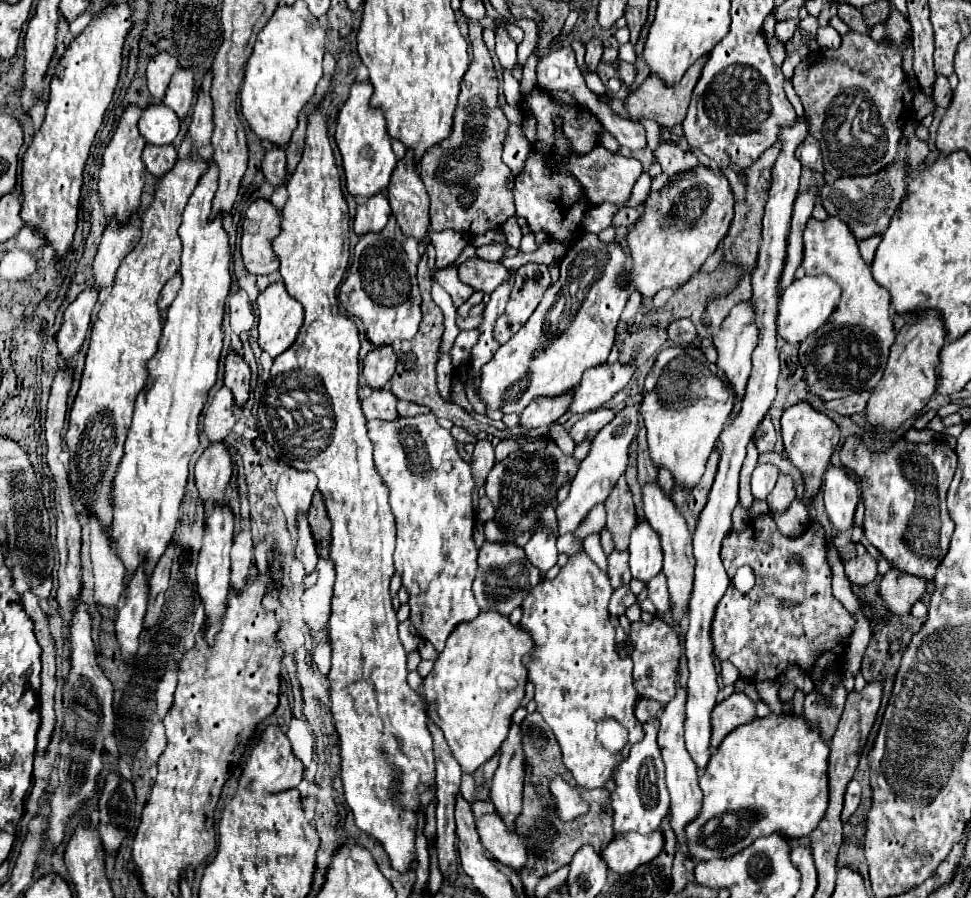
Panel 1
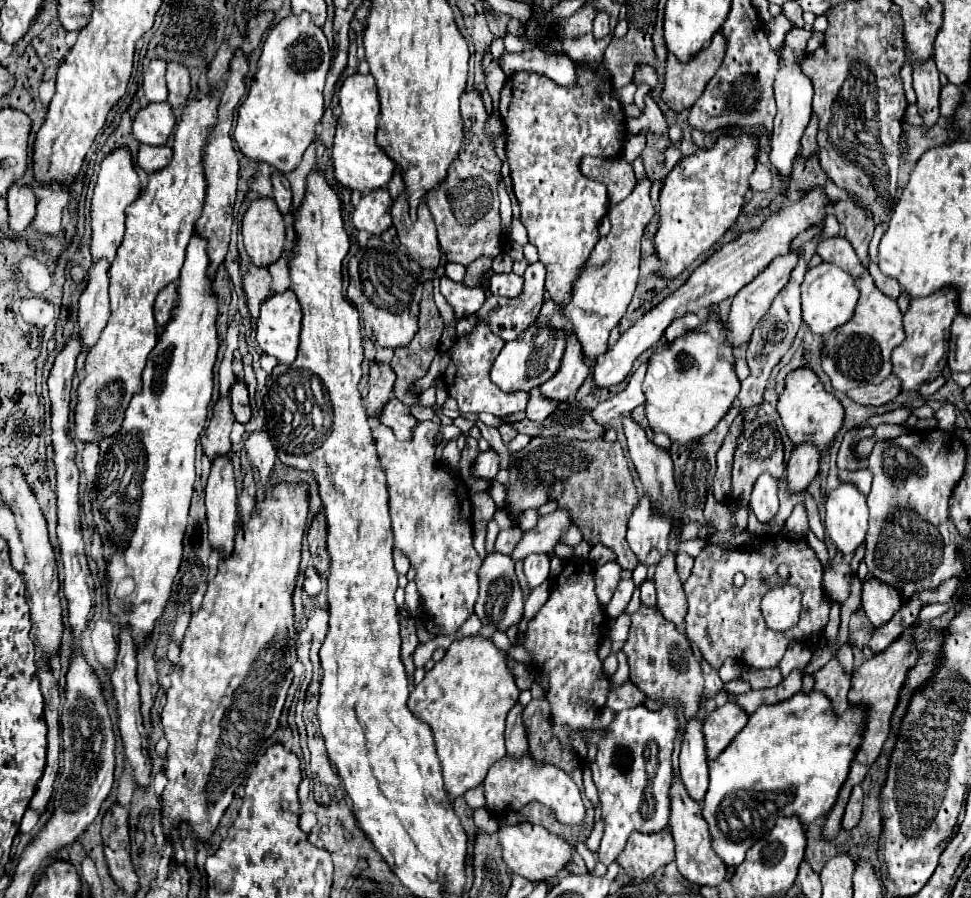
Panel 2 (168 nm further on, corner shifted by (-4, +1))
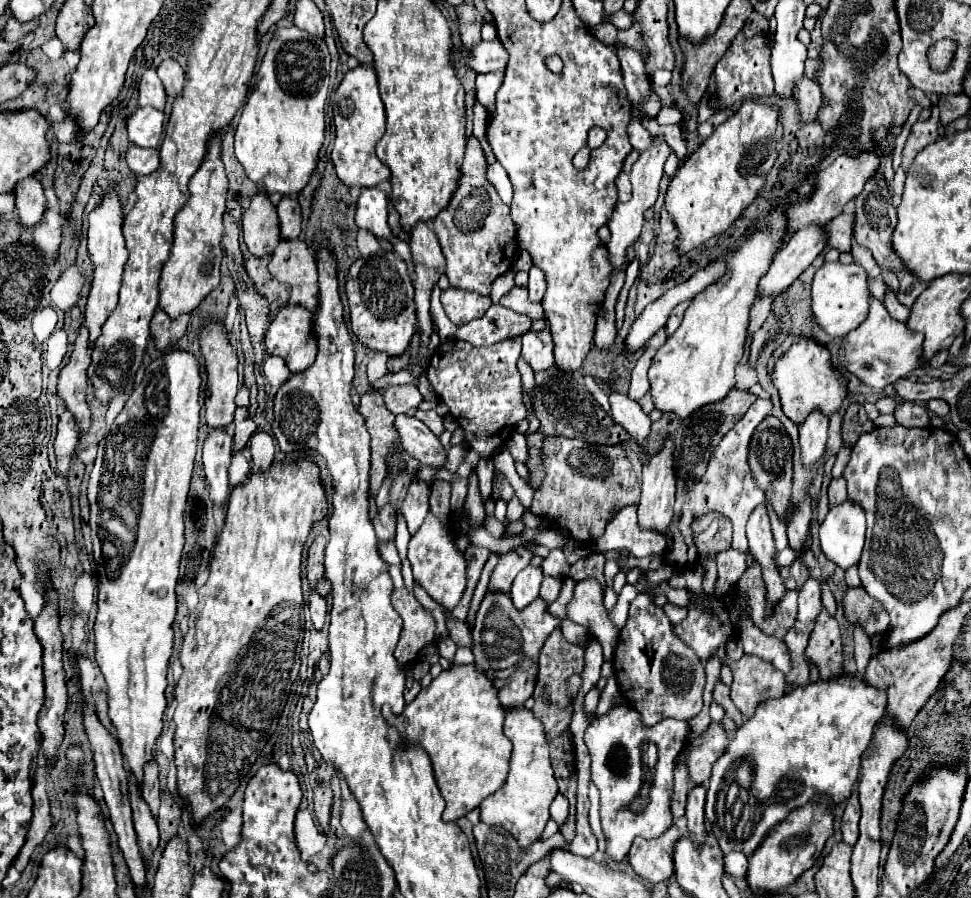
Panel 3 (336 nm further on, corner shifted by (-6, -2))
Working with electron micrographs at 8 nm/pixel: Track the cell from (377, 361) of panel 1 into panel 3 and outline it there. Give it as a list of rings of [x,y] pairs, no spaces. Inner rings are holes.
[[[375,390],[361,396],[357,406],[359,414],[365,418],[365,426],[371,434],[371,484],[369,484],[369,500],[375,500],[375,488],[383,484],[383,476],[387,476],[387,446],[397,446],[397,432],[391,412],[385,408],[383,396]]]

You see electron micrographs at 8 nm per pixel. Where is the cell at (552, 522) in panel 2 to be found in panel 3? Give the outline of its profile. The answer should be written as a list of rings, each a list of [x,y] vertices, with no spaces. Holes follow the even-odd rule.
[[[519,548],[519,550],[513,550],[513,552],[499,554],[499,562],[491,572],[487,592],[509,594],[513,578],[517,576],[517,572],[521,572],[529,564],[531,558],[533,558],[533,554],[531,554],[529,548]]]

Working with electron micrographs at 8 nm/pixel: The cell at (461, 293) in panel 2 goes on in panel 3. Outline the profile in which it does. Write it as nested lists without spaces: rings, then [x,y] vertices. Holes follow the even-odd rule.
[[[447,288],[441,292],[441,304],[445,314],[455,326],[461,326],[469,320],[483,316],[483,312],[491,306],[491,298],[479,296],[475,292],[463,292],[455,288]]]

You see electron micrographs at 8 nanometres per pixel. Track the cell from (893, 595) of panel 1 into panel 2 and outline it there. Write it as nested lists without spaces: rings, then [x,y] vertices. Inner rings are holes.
[[[871,579],[863,583],[863,609],[875,627],[885,625],[901,609],[901,589],[893,589],[883,581]]]

